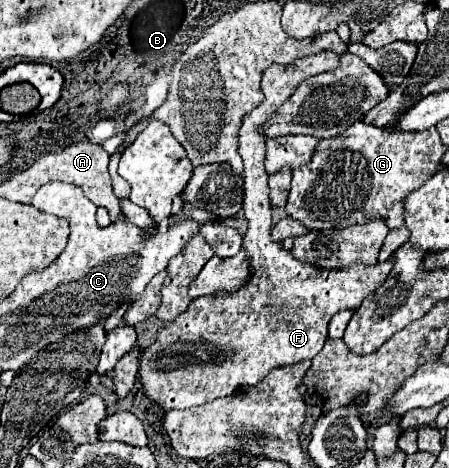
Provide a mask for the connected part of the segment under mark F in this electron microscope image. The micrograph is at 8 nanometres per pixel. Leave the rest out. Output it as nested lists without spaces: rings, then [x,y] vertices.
[[[322,51],[316,55],[306,55],[304,59],[296,59],[296,63],[288,67],[272,65],[264,71],[262,91],[264,101],[244,117],[240,127],[240,155],[244,159],[244,217],[248,221],[248,231],[244,235],[244,251],[252,263],[252,279],[246,287],[236,293],[216,293],[208,297],[194,299],[186,313],[182,313],[176,321],[164,327],[152,345],[142,351],[138,379],[142,385],[142,393],[154,401],[160,409],[188,409],[192,405],[208,403],[216,397],[230,395],[240,385],[254,385],[268,375],[268,371],[284,365],[298,363],[302,359],[314,359],[328,339],[328,323],[332,315],[338,311],[350,309],[356,311],[360,303],[372,295],[388,277],[394,267],[394,259],[386,259],[376,265],[352,265],[346,269],[320,269],[312,263],[304,263],[296,259],[290,251],[282,249],[282,243],[272,243],[270,239],[270,199],[268,199],[268,175],[264,171],[264,135],[260,133],[262,123],[292,95],[298,83],[306,77],[332,71],[338,65],[338,55],[332,51]]]

